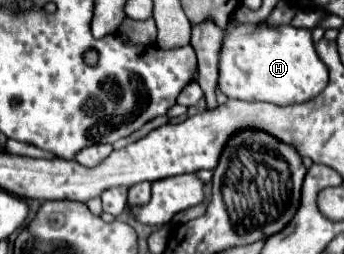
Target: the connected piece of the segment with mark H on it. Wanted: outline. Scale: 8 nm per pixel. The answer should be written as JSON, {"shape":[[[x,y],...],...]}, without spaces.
{"shape":[[[238,25],[222,45],[218,85],[228,99],[290,105],[316,97],[328,85],[328,67],[316,53],[310,29]]]}

